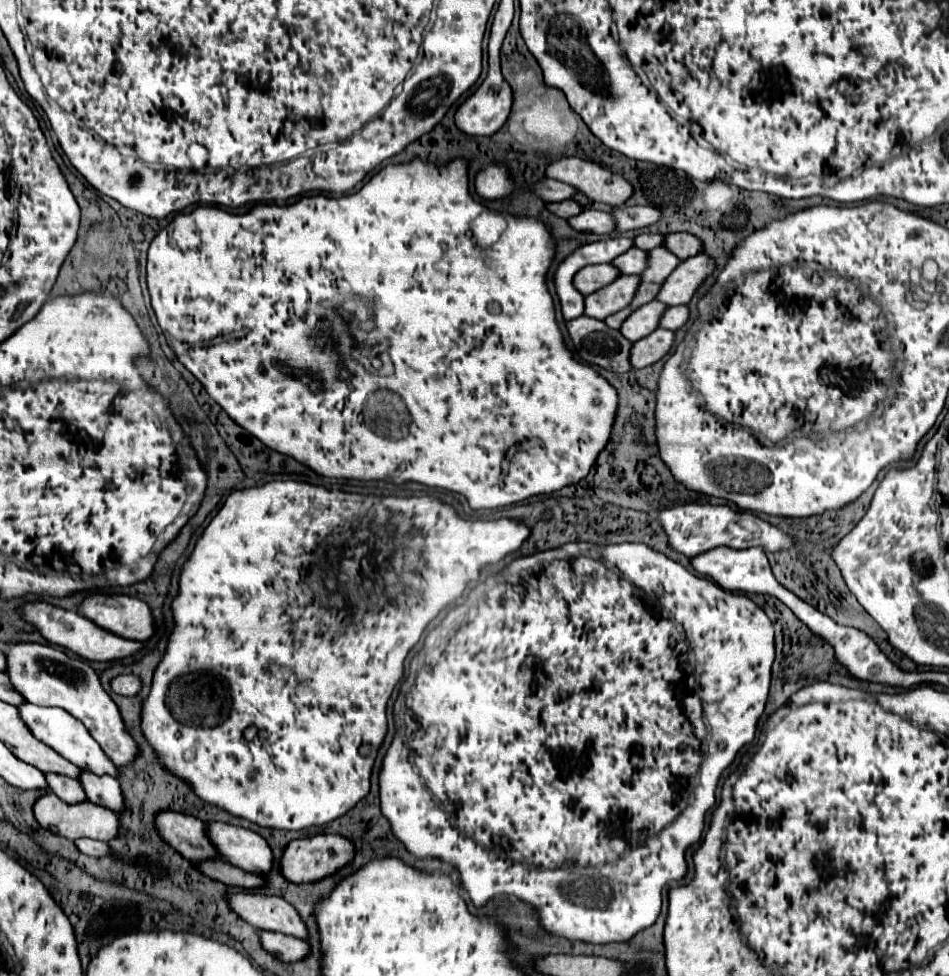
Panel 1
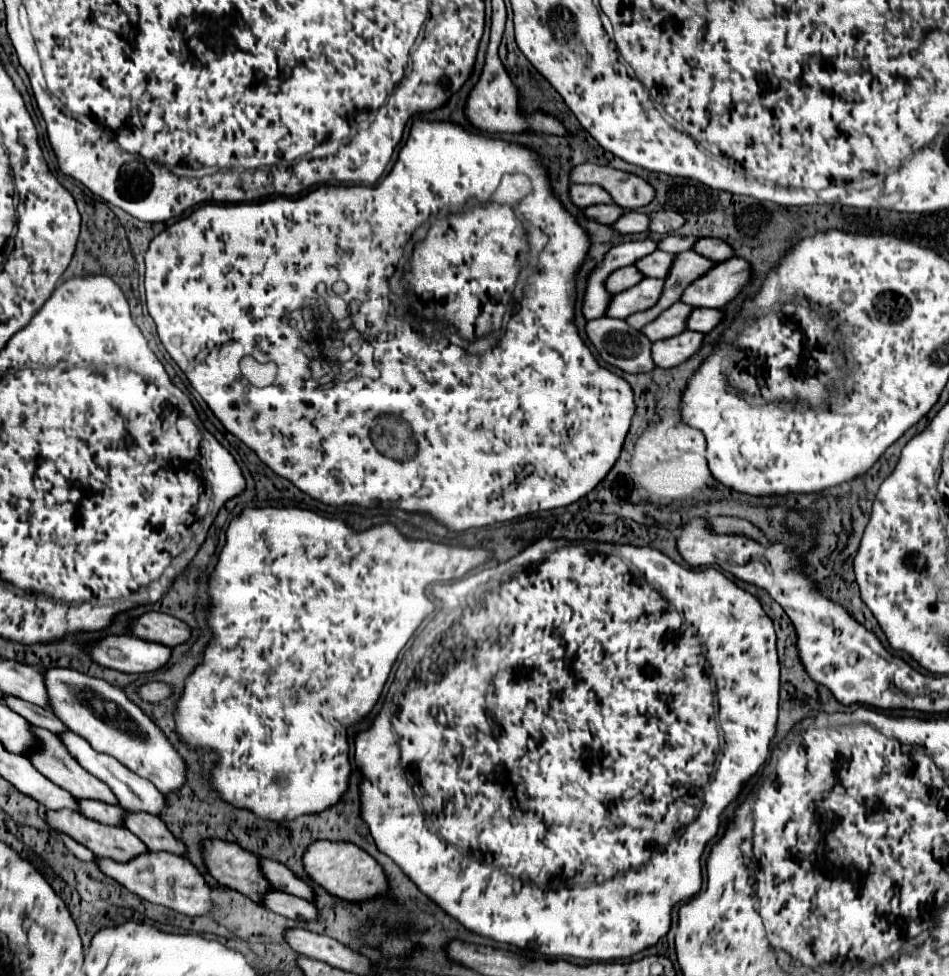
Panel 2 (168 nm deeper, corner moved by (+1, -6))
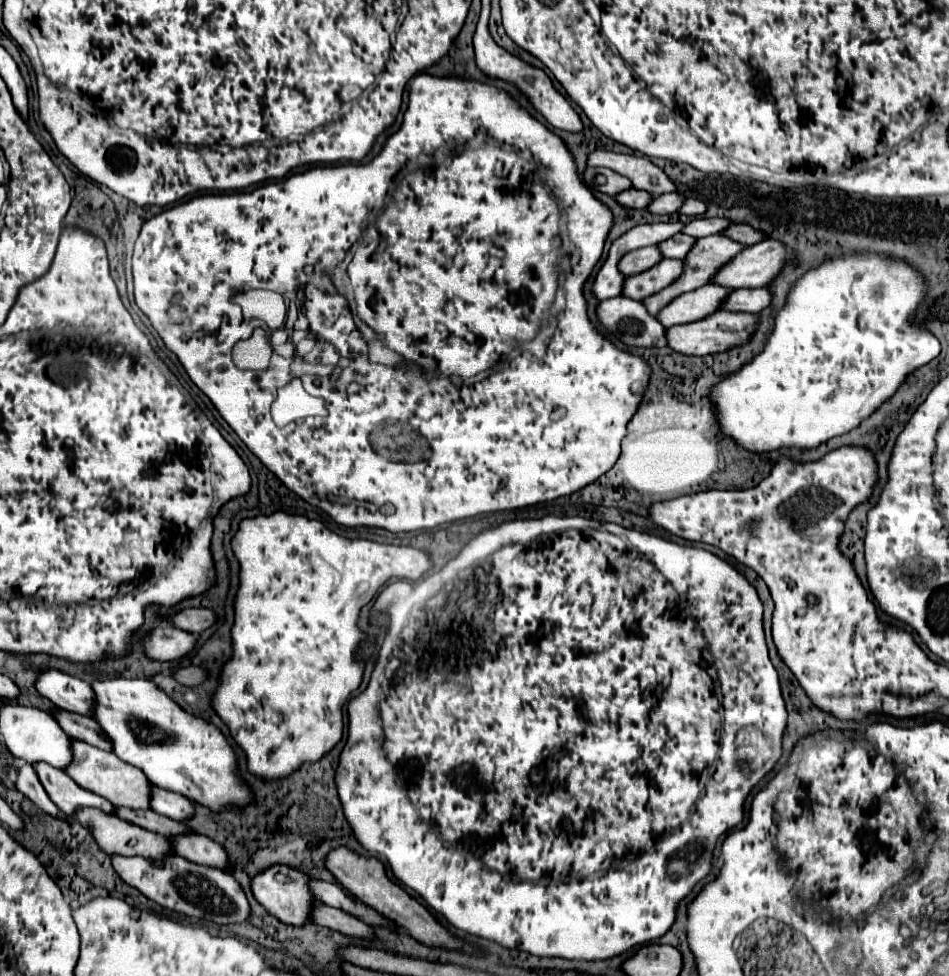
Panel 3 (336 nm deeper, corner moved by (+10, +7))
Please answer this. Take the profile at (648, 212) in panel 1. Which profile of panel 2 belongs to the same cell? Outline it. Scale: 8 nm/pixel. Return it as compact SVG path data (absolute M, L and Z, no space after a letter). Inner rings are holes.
M656 211L656 213L650 213L650 217L652 217L650 231L656 231L656 233L672 233L684 225L684 217L674 211Z

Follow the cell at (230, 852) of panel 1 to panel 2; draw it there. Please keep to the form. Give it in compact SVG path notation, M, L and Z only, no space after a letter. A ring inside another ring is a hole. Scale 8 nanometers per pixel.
M262 859L262 871L268 877L268 881L272 883L274 889L284 891L284 893L292 893L296 897L302 897L306 901L314 901L314 889L298 879L288 867L284 867L282 863L270 861L270 859Z

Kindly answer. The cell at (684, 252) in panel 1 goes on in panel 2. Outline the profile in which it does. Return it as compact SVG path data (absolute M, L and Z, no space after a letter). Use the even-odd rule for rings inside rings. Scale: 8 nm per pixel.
M708 237L708 239L700 239L696 245L694 245L694 251L698 251L700 255L708 257L708 259L714 259L714 261L724 261L724 259L732 259L736 257L736 253L732 251L732 247L728 247L726 241L722 239L716 239L716 237Z

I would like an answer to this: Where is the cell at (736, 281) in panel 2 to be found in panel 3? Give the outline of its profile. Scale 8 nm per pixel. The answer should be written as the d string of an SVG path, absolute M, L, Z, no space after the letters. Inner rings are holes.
M757 242L723 264L711 278L711 284L731 290L763 288L777 276L789 256L791 254L783 250L781 242Z

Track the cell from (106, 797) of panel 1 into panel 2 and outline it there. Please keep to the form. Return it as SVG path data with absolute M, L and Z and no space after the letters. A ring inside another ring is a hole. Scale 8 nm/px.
M128 813L124 819L126 829L130 829L136 837L140 837L150 851L168 851L172 855L186 857L186 847L180 843L160 817L152 817L148 813Z

